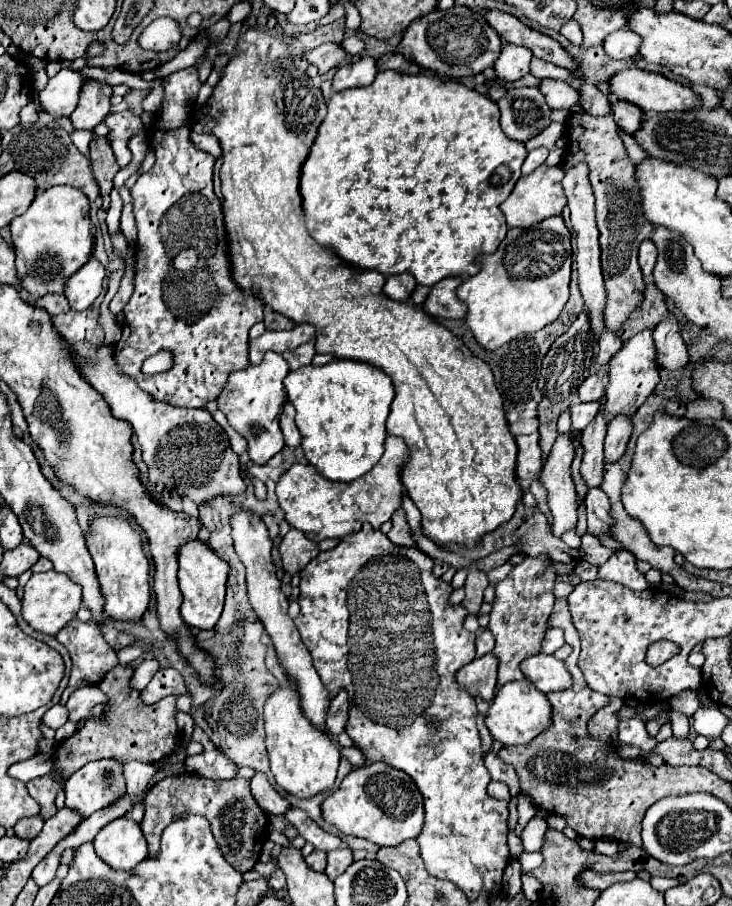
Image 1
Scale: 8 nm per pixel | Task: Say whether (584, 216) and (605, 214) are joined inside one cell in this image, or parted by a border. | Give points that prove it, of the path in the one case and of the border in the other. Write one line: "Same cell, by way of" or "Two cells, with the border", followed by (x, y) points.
Two cells, with the border (565, 172), (575, 167), (578, 163), (587, 163), (589, 180), (595, 195), (596, 221), (601, 247), (601, 268), (606, 294)

